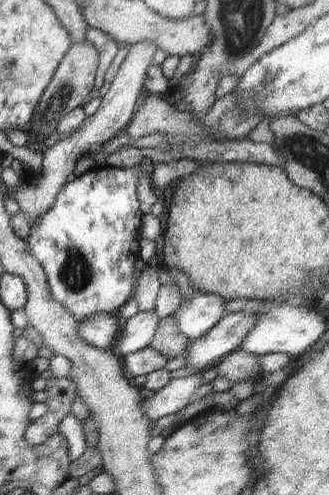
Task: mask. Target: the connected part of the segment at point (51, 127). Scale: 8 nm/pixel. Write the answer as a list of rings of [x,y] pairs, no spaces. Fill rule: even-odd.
[[[87,40],[84,43],[72,45],[59,63],[47,89],[45,89],[39,103],[37,103],[38,105],[35,107],[33,118],[28,124],[27,130],[25,130],[29,135],[29,143],[47,139],[56,131],[58,121],[63,120],[67,113],[81,106],[81,103],[95,85],[95,77],[97,77],[95,73],[99,69],[98,65],[99,51],[93,43]]]

